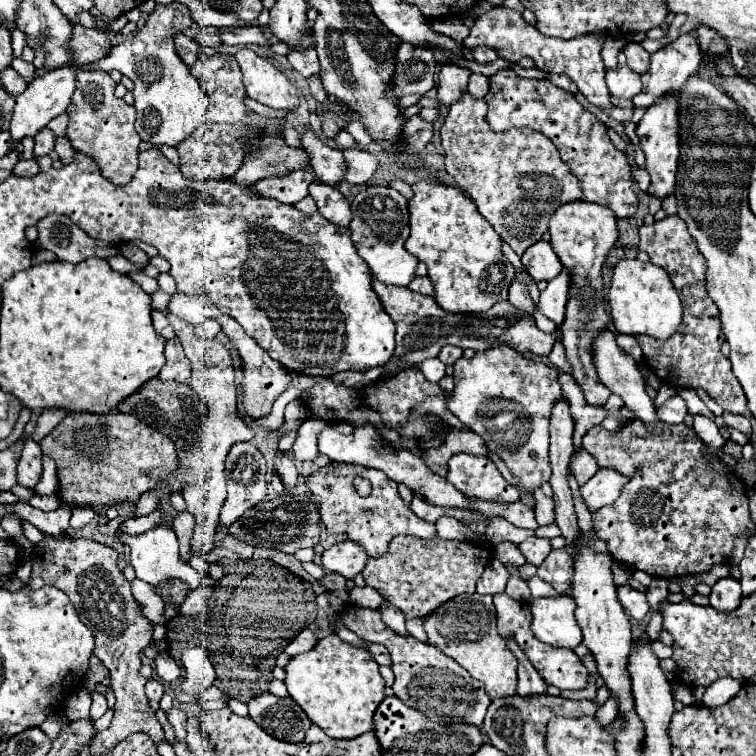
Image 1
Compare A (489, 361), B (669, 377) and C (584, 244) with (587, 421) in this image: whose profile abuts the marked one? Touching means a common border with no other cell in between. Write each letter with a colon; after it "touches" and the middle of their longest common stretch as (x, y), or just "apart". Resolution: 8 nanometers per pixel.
A: touches (561, 386)
B: apart
C: touches (583, 393)

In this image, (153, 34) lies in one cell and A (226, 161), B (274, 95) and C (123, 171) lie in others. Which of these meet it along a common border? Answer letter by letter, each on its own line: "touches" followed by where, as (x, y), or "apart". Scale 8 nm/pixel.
A: touches (207, 105)
B: apart
C: touches (133, 123)

